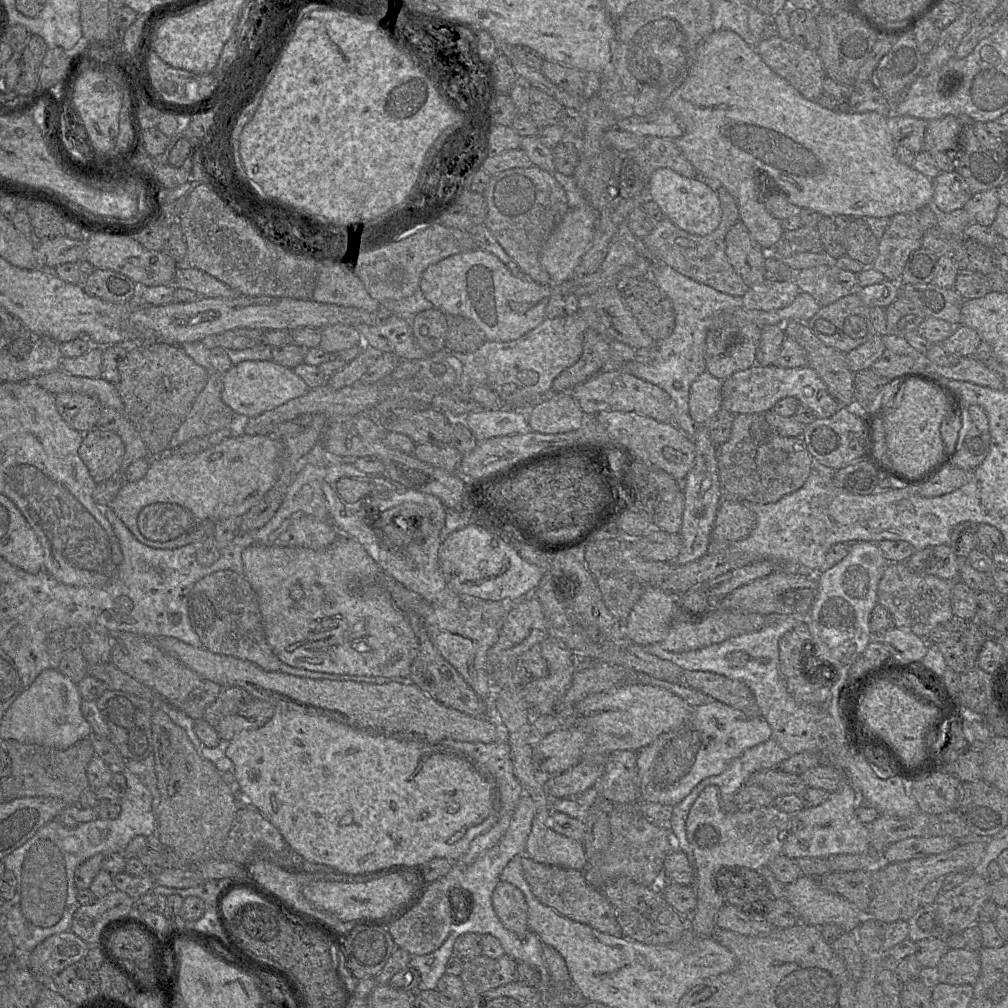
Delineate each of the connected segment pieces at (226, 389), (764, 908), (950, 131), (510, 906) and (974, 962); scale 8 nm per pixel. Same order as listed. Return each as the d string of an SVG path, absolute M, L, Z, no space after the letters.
M271 360L242 361L222 374L221 399L239 420L246 420L273 410L292 399L305 395L310 390L293 369Z
M723 867L715 875L717 890L725 903L754 917L766 917L774 897L765 878L745 867Z
M947 115L927 122L924 151L931 154L941 172L954 171L954 153L959 147L959 119L953 115Z
M499 880L492 894L492 904L504 927L524 939L529 927L528 906L522 891Z
M949 949L937 968L940 983L974 986L981 973L979 951Z

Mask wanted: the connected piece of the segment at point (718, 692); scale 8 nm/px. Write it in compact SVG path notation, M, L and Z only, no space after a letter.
M682 670L680 685L700 691L709 697L710 702L724 703L748 717L761 716L752 691L743 681L712 672Z

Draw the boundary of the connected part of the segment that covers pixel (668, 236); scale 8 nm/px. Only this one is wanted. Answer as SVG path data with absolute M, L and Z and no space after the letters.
M715 187L721 203L722 219L714 232L705 236L690 234L665 218L655 224L653 230L643 238L643 241L649 253L659 262L718 291L742 297L748 291L749 286L734 270L725 251L726 234L740 220L738 205L725 187Z

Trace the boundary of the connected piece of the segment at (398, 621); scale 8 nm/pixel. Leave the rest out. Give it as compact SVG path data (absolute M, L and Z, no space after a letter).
M339 535L323 550L303 547L280 547L251 545L242 552L243 576L254 589L263 619L265 636L272 651L279 660L292 667L329 674L386 677L392 680L407 680L413 660L418 653L418 640L409 624L407 613L401 611L390 594L378 585L379 573L383 572L364 547L354 538Z

